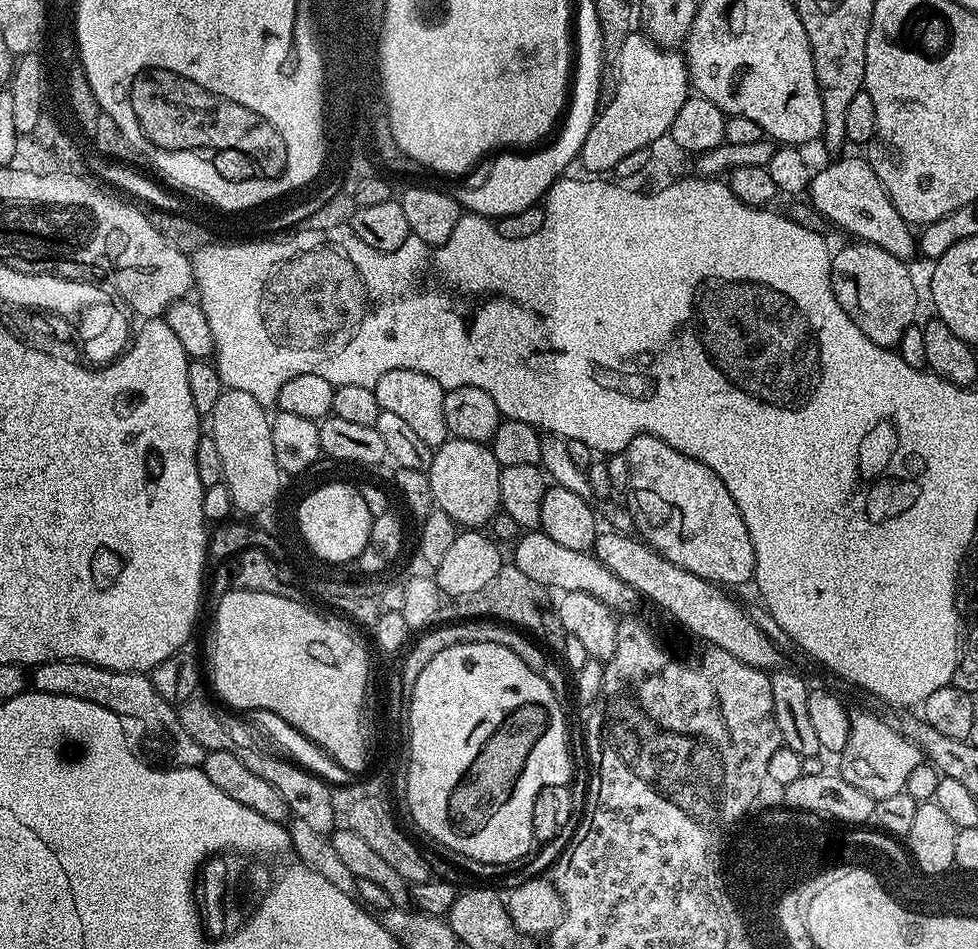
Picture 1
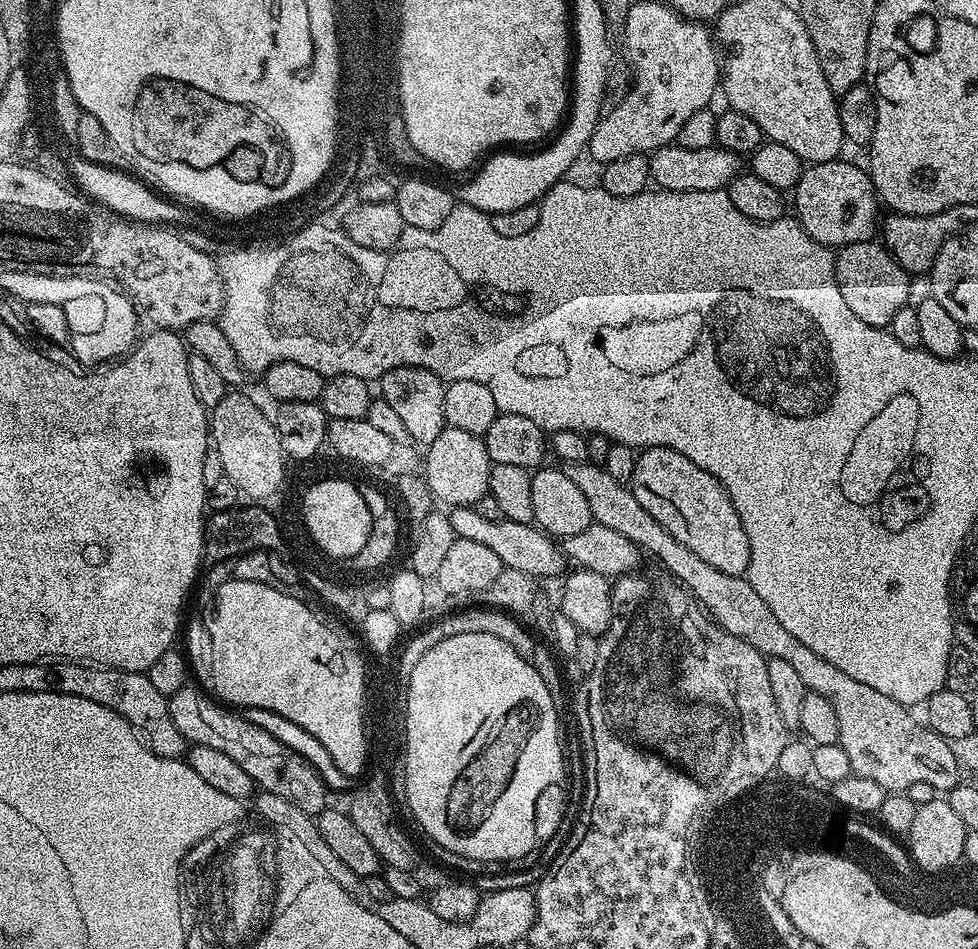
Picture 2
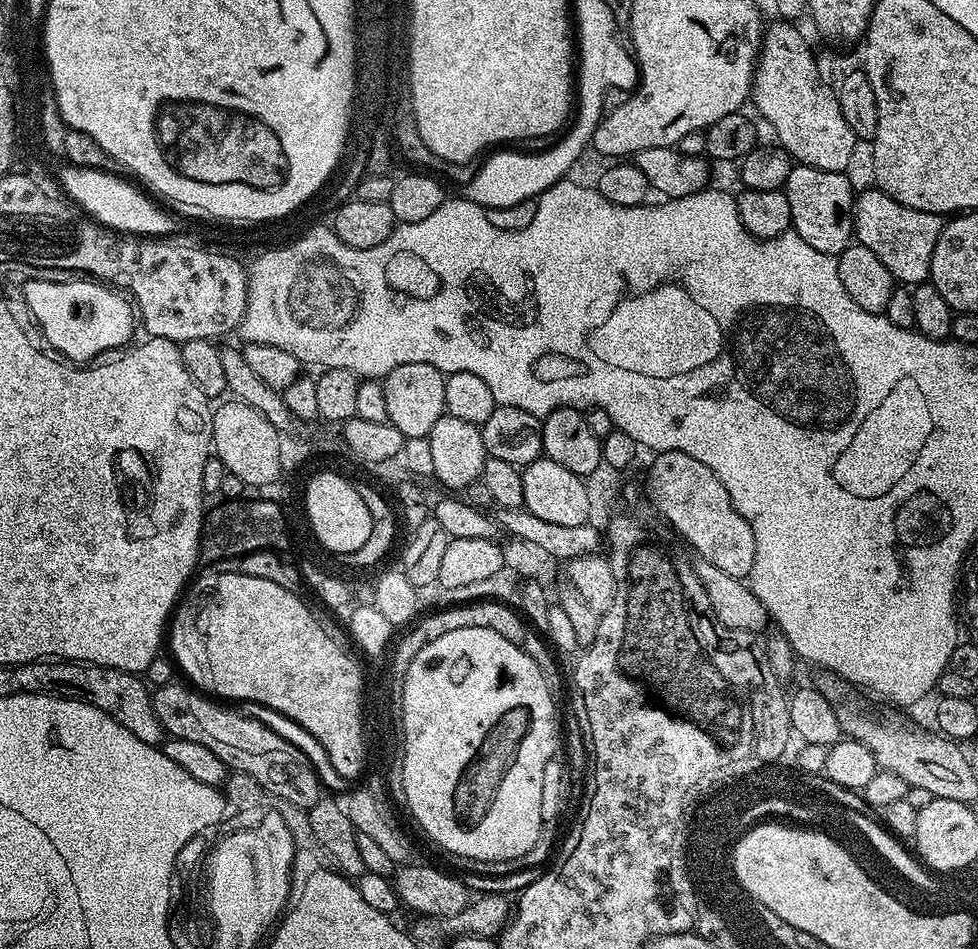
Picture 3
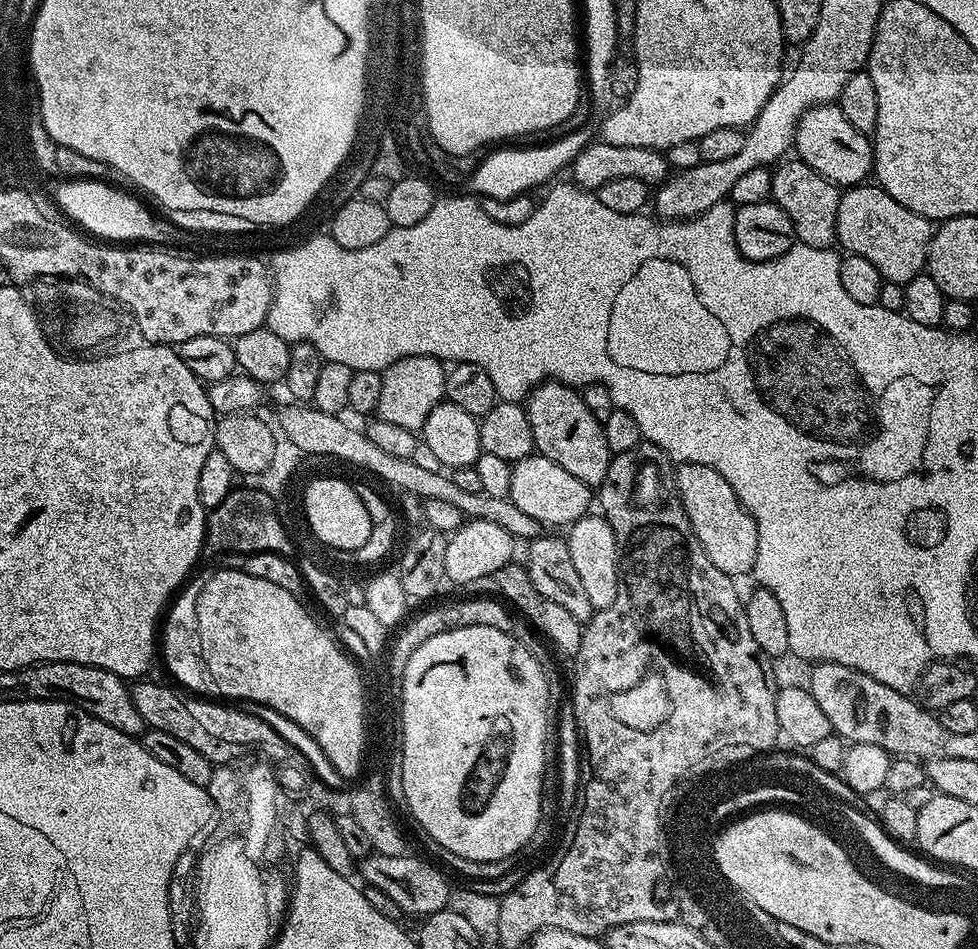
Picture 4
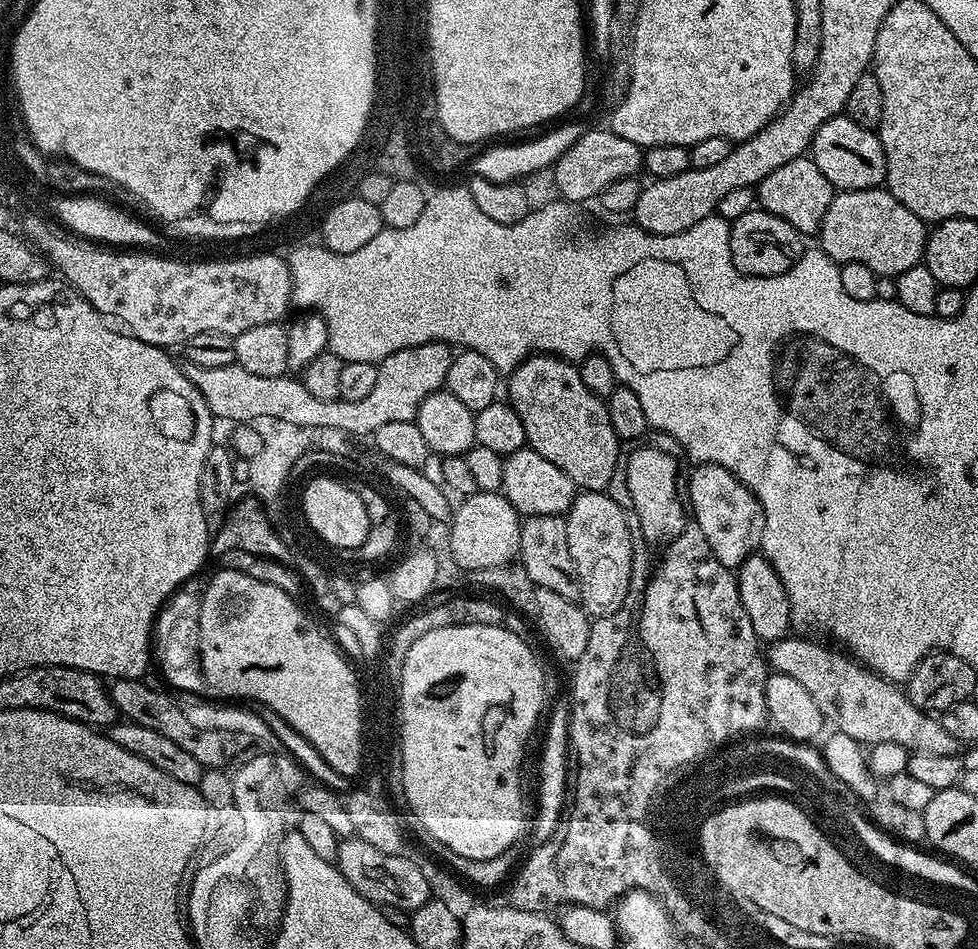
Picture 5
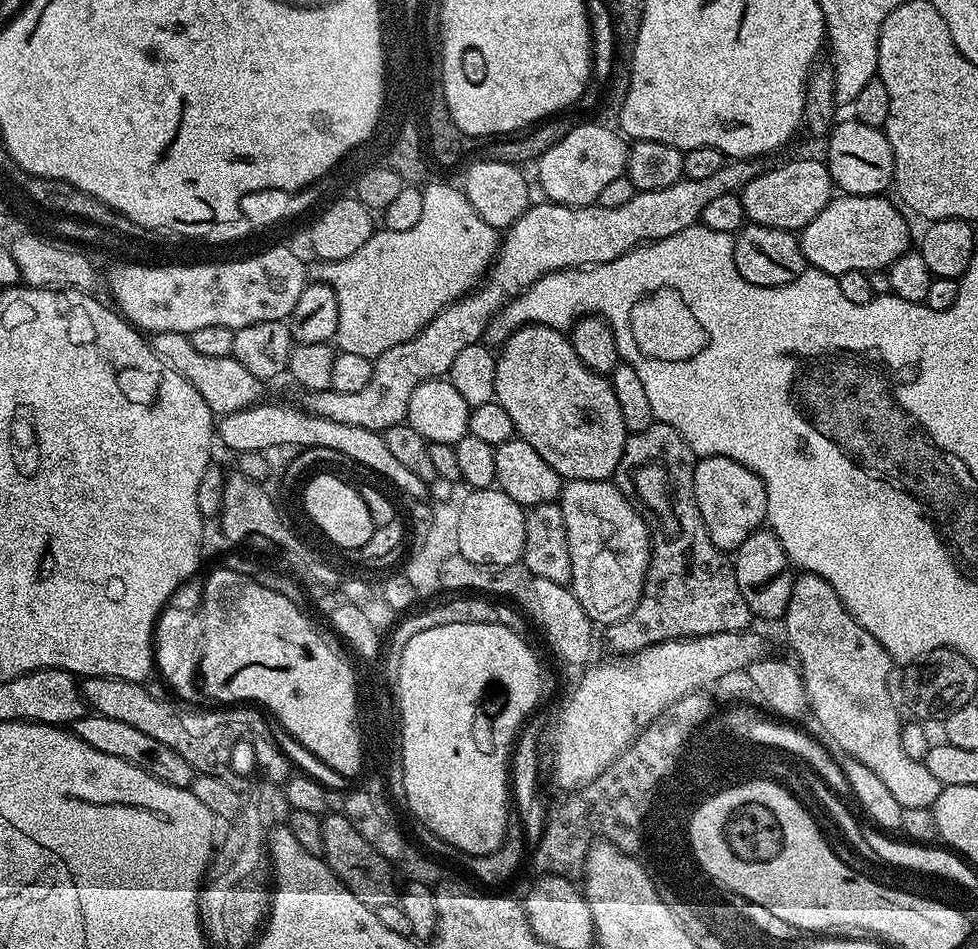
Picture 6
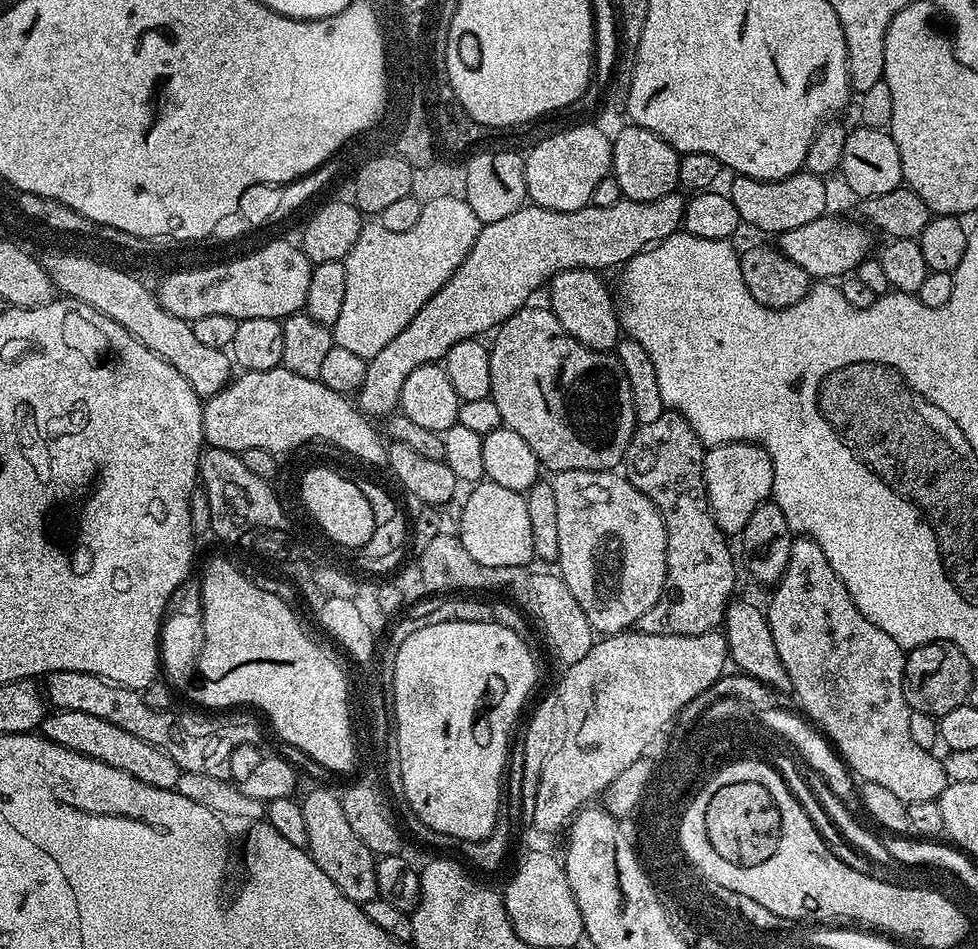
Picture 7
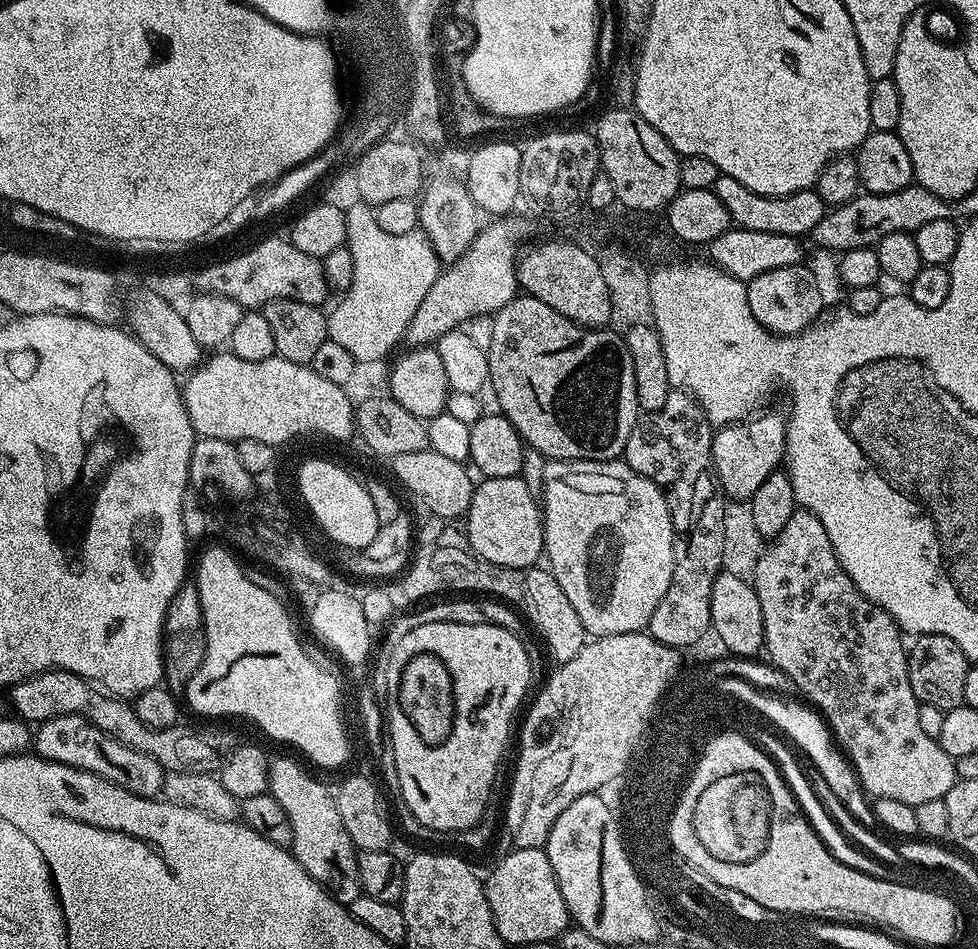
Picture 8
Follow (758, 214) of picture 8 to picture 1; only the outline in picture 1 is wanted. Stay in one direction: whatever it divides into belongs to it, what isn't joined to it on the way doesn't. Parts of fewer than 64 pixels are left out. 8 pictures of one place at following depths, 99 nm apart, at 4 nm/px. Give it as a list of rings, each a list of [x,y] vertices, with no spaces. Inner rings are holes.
[[[863,155],[843,156],[813,175],[810,185],[812,208],[829,225],[837,224],[842,231],[849,232],[852,235],[849,237],[878,246],[899,260],[911,261],[911,256],[915,257],[918,252],[918,236],[913,225],[907,224],[902,214],[894,210],[894,202],[890,202],[882,182],[878,182],[878,174],[874,174]]]

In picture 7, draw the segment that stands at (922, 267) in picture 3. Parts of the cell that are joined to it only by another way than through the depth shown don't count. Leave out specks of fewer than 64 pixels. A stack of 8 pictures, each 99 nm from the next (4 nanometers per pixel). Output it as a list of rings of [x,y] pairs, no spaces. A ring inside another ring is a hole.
[[[832,215],[819,216],[814,218],[814,222],[806,222],[806,226],[779,233],[780,251],[786,254],[786,258],[790,258],[790,262],[802,266],[809,278],[843,278],[855,273],[856,267],[863,260],[869,259],[873,233],[855,219],[843,220],[840,216]]]

